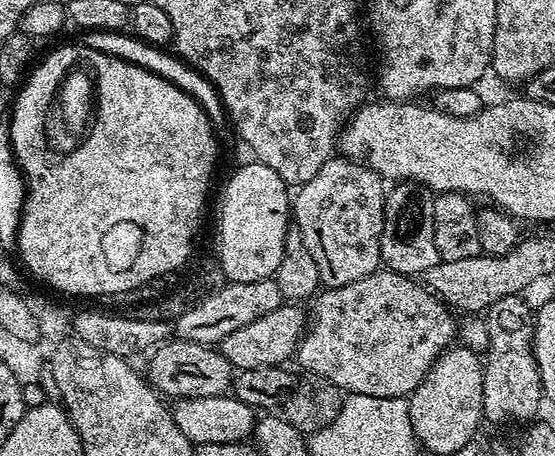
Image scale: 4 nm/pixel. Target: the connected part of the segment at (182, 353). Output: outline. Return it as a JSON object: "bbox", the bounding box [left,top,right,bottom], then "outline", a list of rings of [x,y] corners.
{"bbox":[145,340,233,399],"outline":[[[168,340],[162,343],[150,355],[150,358],[151,367],[145,370],[146,377],[156,391],[168,399],[217,396],[226,394],[232,389],[233,367],[229,364],[229,360],[225,360],[225,356],[219,353],[218,349],[202,346],[196,342]]]}

